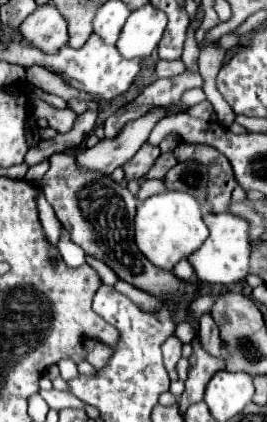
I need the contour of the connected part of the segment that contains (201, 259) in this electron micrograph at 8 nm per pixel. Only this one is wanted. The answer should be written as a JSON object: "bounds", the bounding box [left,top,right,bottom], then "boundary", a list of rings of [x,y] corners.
{"bounds":[189,213,249,285],"boundary":[[[207,213],[203,221],[209,227],[209,237],[205,239],[203,247],[189,255],[189,263],[195,269],[195,275],[213,285],[231,285],[235,281],[243,281],[249,267],[249,225],[245,219],[235,217],[231,213]]]}

